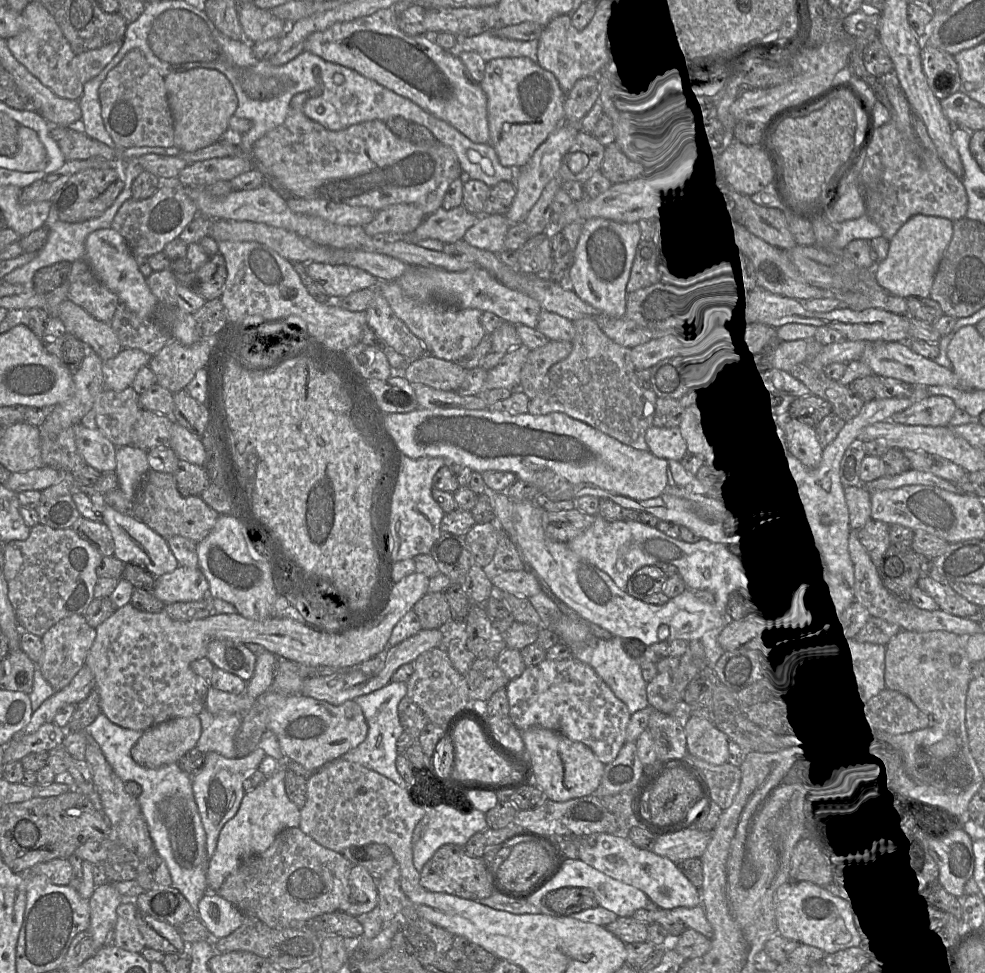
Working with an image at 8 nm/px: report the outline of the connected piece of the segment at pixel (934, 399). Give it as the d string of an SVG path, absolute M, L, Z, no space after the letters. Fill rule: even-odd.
M929 395L895 413L890 421L912 426L947 426L956 410L957 406L951 398Z

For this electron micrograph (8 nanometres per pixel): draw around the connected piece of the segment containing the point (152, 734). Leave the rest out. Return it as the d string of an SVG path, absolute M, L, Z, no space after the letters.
M199 716L174 718L145 730L131 749L132 759L145 768L178 761L195 749L201 735Z

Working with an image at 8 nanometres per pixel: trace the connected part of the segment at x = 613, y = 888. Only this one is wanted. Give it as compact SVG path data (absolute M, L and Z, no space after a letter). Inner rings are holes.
M566 858L560 873L532 895L528 901L533 906L539 908L542 914L557 916L551 909L543 904L543 896L551 890L562 887L584 887L590 889L593 891L598 901L598 906L614 912L618 917L631 917L636 910L645 907L649 901L648 897L641 890L605 875L580 859L569 858Z

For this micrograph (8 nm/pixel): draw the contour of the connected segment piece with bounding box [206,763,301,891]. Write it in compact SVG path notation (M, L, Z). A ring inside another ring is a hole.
M278 763L278 769L257 786L245 793L239 810L222 828L217 847L208 860L206 879L211 891L218 891L226 877L231 874L245 858L266 851L283 830L299 827L300 809L286 795L284 779L285 765Z

